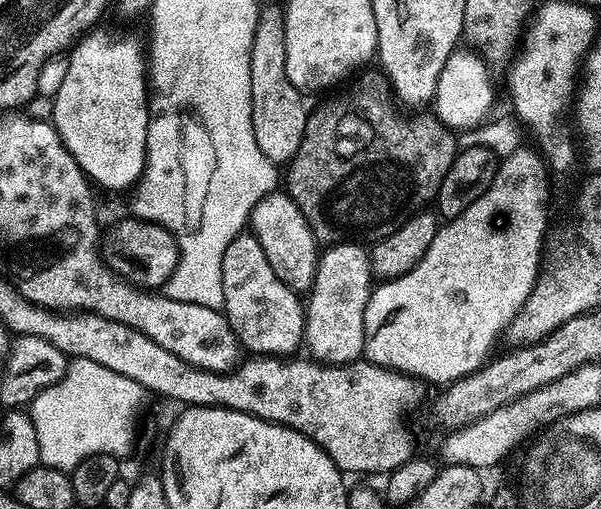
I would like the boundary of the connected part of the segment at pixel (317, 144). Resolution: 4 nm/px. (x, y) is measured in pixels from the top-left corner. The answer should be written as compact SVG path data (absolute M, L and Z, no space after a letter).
M380 75L377 76L363 77L354 88L347 89L342 96L337 96L334 100L329 100L326 104L321 104L318 108L314 107L310 111L307 130L303 134L303 142L299 146L295 158L287 166L289 173L286 176L284 173L284 187L287 189L289 197L295 202L295 206L299 206L299 210L303 210L303 218L307 218L307 222L315 234L318 245L328 246L340 244L348 241L350 238L365 238L361 236L380 238L391 235L403 221L408 220L414 212L422 211L428 205L425 203L428 200L430 203L436 197L439 186L443 182L443 178L447 174L451 162L457 157L459 143L457 144L456 138L453 137L456 135L446 128L437 119L436 115L429 114L429 116L419 116L415 120L404 120L403 117L393 112L392 106L389 105L389 100L391 101L390 89L387 87L386 81Z

